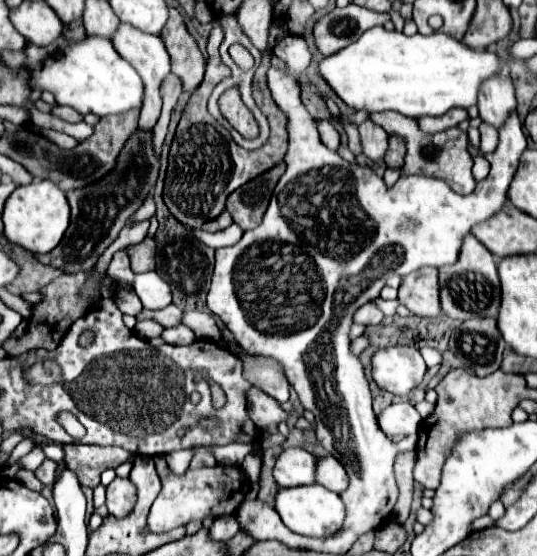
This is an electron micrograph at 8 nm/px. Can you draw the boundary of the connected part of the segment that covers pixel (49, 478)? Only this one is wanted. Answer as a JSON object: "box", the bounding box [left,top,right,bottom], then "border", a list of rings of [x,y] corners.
{"box":[35,459,57,485],"border":[[[45,459],[43,463],[41,463],[41,467],[35,471],[35,475],[37,475],[37,479],[41,481],[41,483],[45,483],[45,485],[53,485],[55,483],[55,475],[57,475],[57,463],[55,461],[51,461],[51,459]]]}

